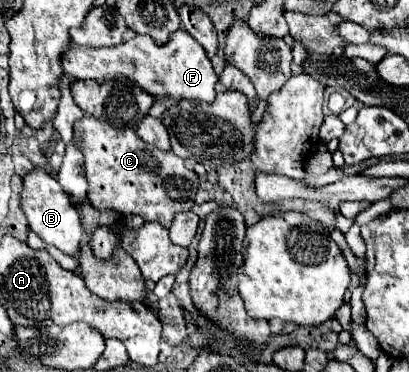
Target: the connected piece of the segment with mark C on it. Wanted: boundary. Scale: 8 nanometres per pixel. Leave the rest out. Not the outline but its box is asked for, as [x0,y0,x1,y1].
[75,114,199,226]

